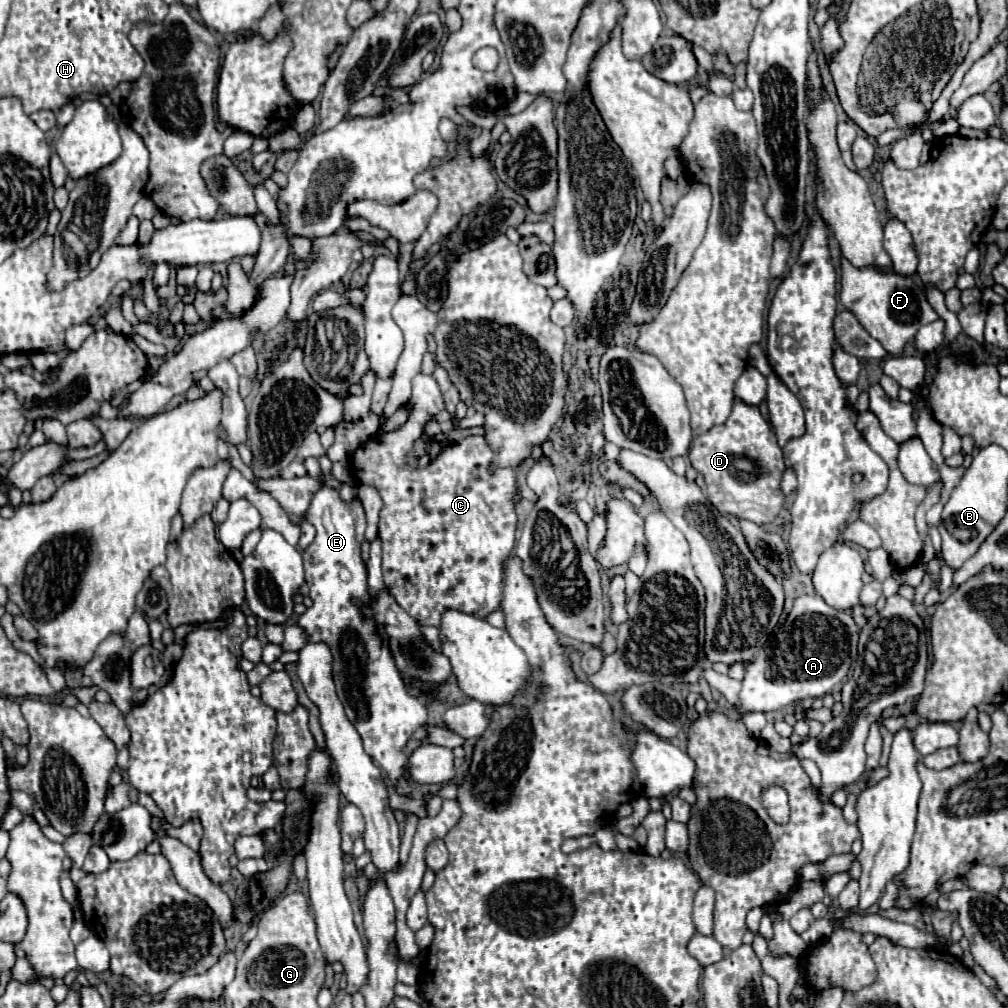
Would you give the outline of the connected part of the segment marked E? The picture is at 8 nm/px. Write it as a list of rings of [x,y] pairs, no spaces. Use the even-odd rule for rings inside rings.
[[[322,484],[318,492],[314,494],[310,508],[306,512],[306,520],[314,524],[316,528],[316,538],[314,542],[304,550],[304,570],[306,570],[306,584],[310,586],[310,598],[312,598],[312,608],[308,608],[300,620],[298,626],[304,628],[310,636],[310,642],[326,642],[332,650],[334,662],[332,662],[332,672],[334,672],[334,684],[340,702],[346,708],[348,720],[354,724],[358,730],[364,750],[368,756],[376,760],[376,764],[386,772],[388,780],[396,786],[396,792],[402,796],[412,794],[412,786],[406,778],[408,772],[408,756],[404,754],[404,748],[410,740],[410,736],[428,722],[428,710],[424,702],[416,696],[410,696],[404,680],[400,678],[396,664],[392,660],[392,654],[388,654],[388,648],[384,648],[382,640],[376,634],[376,624],[372,620],[366,620],[358,608],[352,604],[352,598],[358,598],[362,602],[368,602],[368,590],[366,590],[366,566],[360,558],[360,544],[364,540],[364,530],[366,530],[366,520],[364,520],[364,508],[360,500],[352,500],[350,504],[342,504],[338,490],[330,488],[328,484]]]

